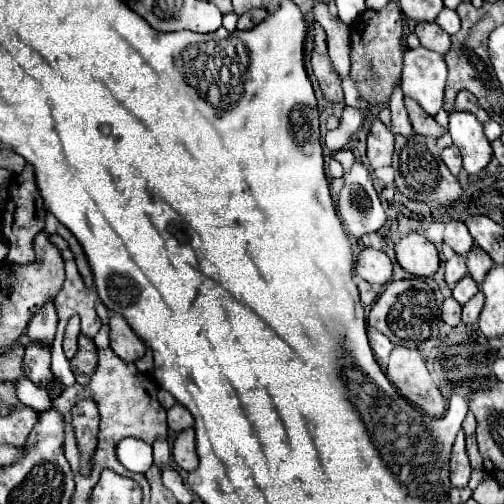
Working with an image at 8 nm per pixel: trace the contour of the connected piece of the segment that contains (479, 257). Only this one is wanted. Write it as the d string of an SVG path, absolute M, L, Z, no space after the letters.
M474 246L466 258L466 266L468 266L468 272L470 276L476 280L476 284L482 284L486 272L492 268L492 258L478 246Z

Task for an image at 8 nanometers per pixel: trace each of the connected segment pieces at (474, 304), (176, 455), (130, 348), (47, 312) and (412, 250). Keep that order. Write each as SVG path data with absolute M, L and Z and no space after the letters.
M478 292L472 300L468 300L464 306L462 306L462 322L466 324L474 324L482 312L482 306L484 306L484 294Z
M182 430L176 440L174 440L174 448L172 448L172 458L174 462L186 470L192 472L198 468L198 454L196 454L196 438L194 438L194 430Z
M120 314L110 316L110 348L128 362L134 362L144 356L144 342L128 328L126 320Z
M48 302L38 310L38 314L32 318L32 322L28 326L30 342L36 342L44 348L50 348L54 334L56 334L56 324L58 324L58 316L54 310L54 304Z
M418 232L408 234L396 244L396 262L414 278L430 278L440 266L436 246Z

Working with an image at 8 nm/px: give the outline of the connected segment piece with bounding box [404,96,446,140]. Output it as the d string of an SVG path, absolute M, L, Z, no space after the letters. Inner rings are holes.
M406 96L406 98L404 98L404 106L406 106L408 118L410 118L412 128L414 128L416 134L436 140L438 136L442 136L442 134L446 132L446 130L444 130L432 116L428 116L428 114L416 104L416 100L412 100L412 98Z

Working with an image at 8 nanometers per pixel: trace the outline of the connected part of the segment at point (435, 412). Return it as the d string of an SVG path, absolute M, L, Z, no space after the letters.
M396 346L388 358L386 376L406 400L420 406L428 416L440 418L444 414L446 402L418 350Z

